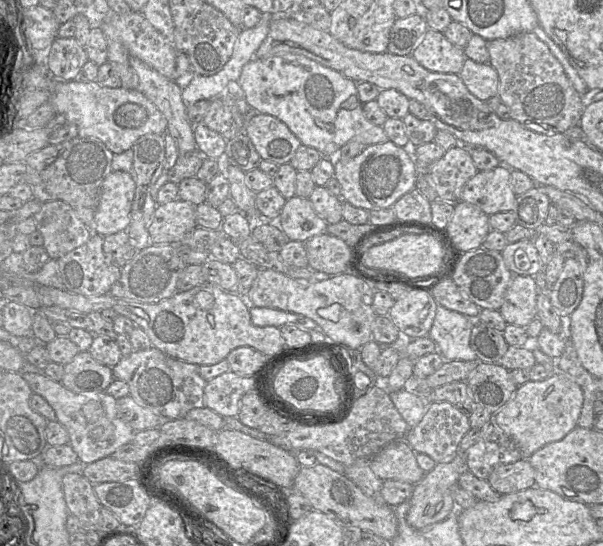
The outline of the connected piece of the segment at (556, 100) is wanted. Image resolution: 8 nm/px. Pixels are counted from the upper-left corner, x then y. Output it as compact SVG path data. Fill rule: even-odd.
M533 32L487 40L487 49L489 63L499 76L498 95L510 109L512 119L527 129L546 135L564 133L580 123L583 96L575 90L549 47Z

